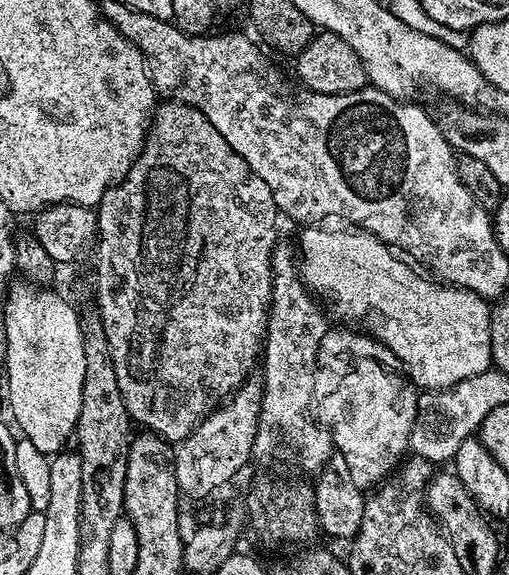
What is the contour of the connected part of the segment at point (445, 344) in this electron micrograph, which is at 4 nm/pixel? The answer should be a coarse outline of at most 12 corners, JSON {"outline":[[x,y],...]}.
{"outline":[[309,225],[300,279],[417,389],[491,367],[491,307],[360,229]]}

